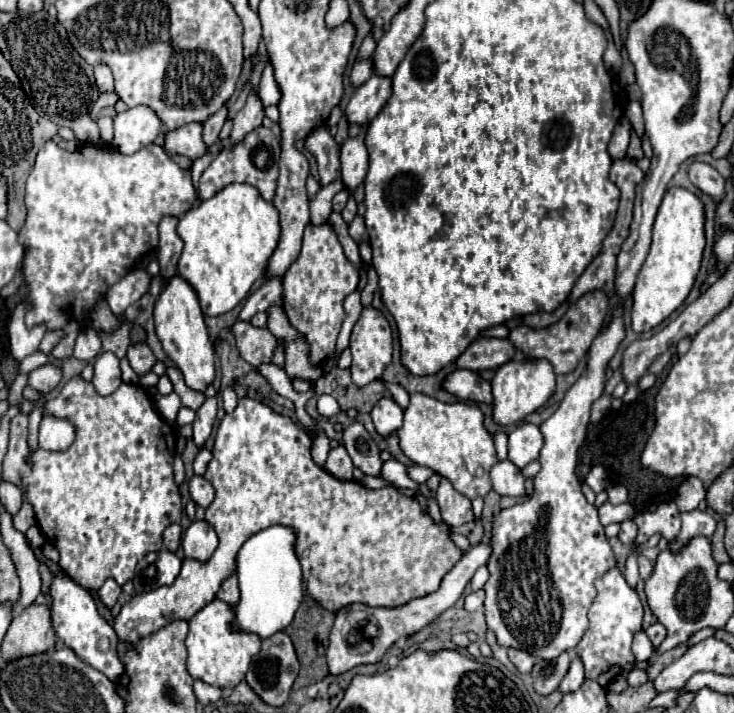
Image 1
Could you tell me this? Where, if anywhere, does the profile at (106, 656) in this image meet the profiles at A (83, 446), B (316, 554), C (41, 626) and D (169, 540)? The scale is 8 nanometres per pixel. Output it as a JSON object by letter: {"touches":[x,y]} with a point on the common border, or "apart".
{"A":{"touches":[74,579]},"B":{"touches":[116,633]},"C":{"touches":[52,625]},"D":"apart"}

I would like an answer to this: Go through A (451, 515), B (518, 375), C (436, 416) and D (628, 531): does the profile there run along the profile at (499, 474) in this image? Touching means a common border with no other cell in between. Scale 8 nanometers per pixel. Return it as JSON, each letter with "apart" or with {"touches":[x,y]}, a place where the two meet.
{"A":"apart","B":"apart","C":{"touches":[489,474]},"D":"apart"}

